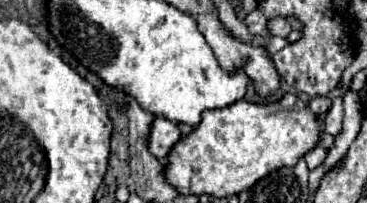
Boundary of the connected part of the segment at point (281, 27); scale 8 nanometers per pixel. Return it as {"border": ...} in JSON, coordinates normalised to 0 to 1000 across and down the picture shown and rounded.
{"border":[[[747,79],[747,89],[736,89],[730,99],[730,158],[736,167],[747,167],[747,177],[785,177],[790,167],[790,128],[785,128],[785,108],[779,108],[779,89],[774,79]]]}

